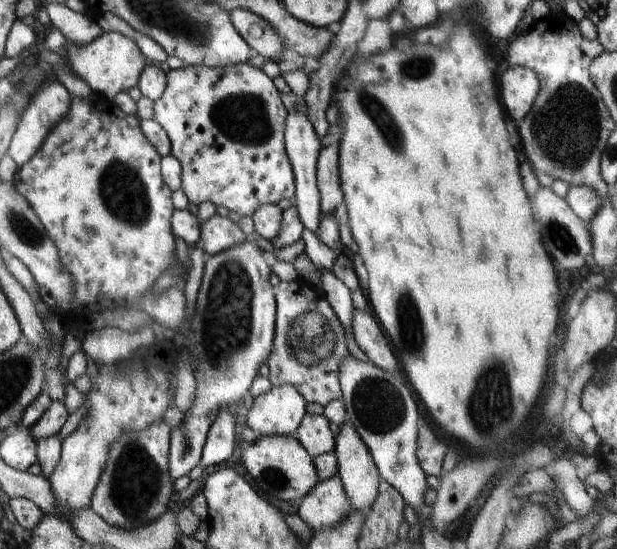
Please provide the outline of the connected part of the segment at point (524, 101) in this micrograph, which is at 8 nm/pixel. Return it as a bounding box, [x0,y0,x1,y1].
[499,66,540,121]

